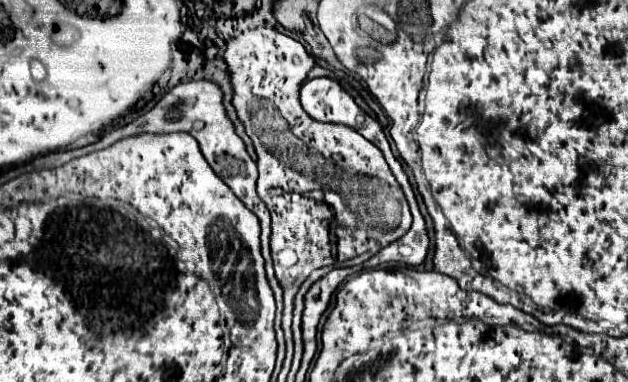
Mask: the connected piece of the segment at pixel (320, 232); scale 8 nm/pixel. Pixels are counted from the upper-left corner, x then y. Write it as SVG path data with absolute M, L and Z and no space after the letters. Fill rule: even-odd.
M252 27L226 41L222 59L228 65L234 91L232 105L238 119L244 121L248 137L254 139L260 171L258 195L272 215L272 237L270 233L262 233L262 255L276 297L276 325L280 325L284 305L282 287L276 277L308 277L318 267L352 259L364 251L378 253L410 229L412 215L378 147L346 125L314 121L304 113L300 105L300 87L316 61L300 41L272 27ZM340 181L340 191L330 189ZM314 189L340 193L340 207L334 211L326 201L314 201L314 197L310 197ZM330 219L338 237L336 257L330 247Z

